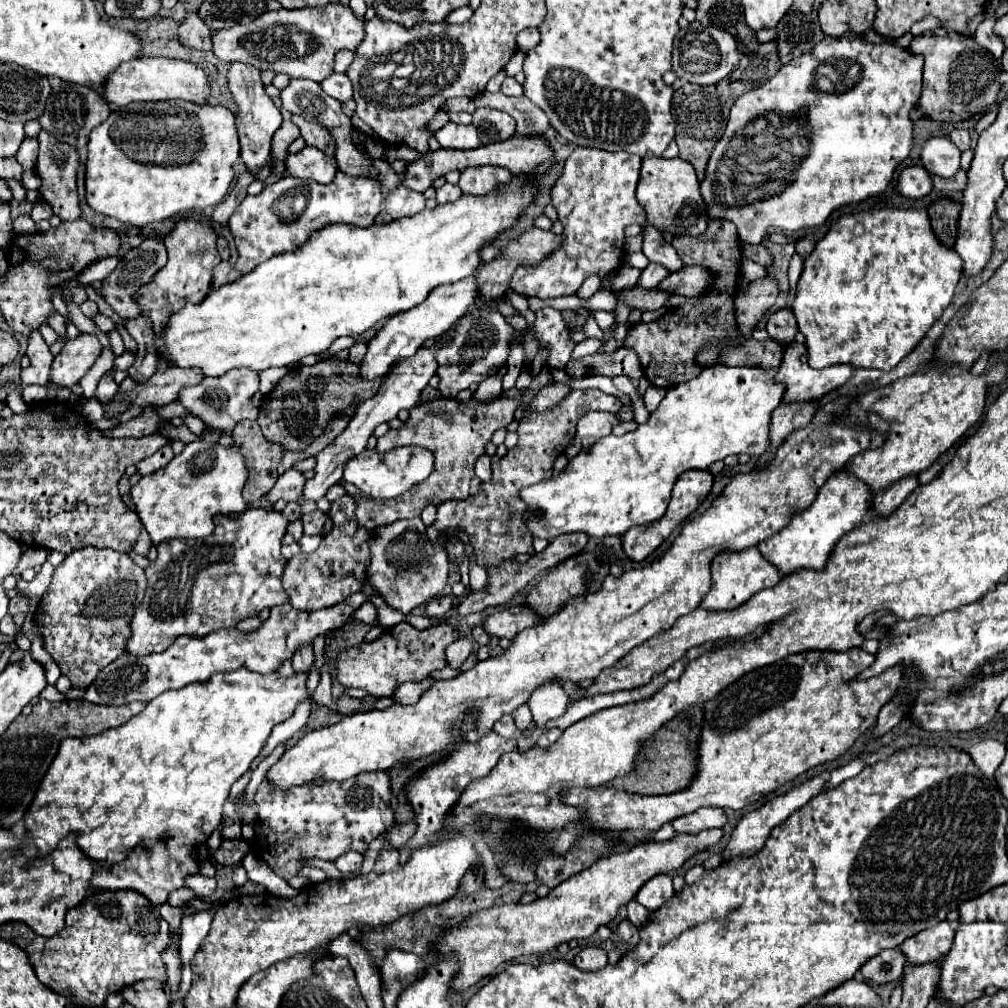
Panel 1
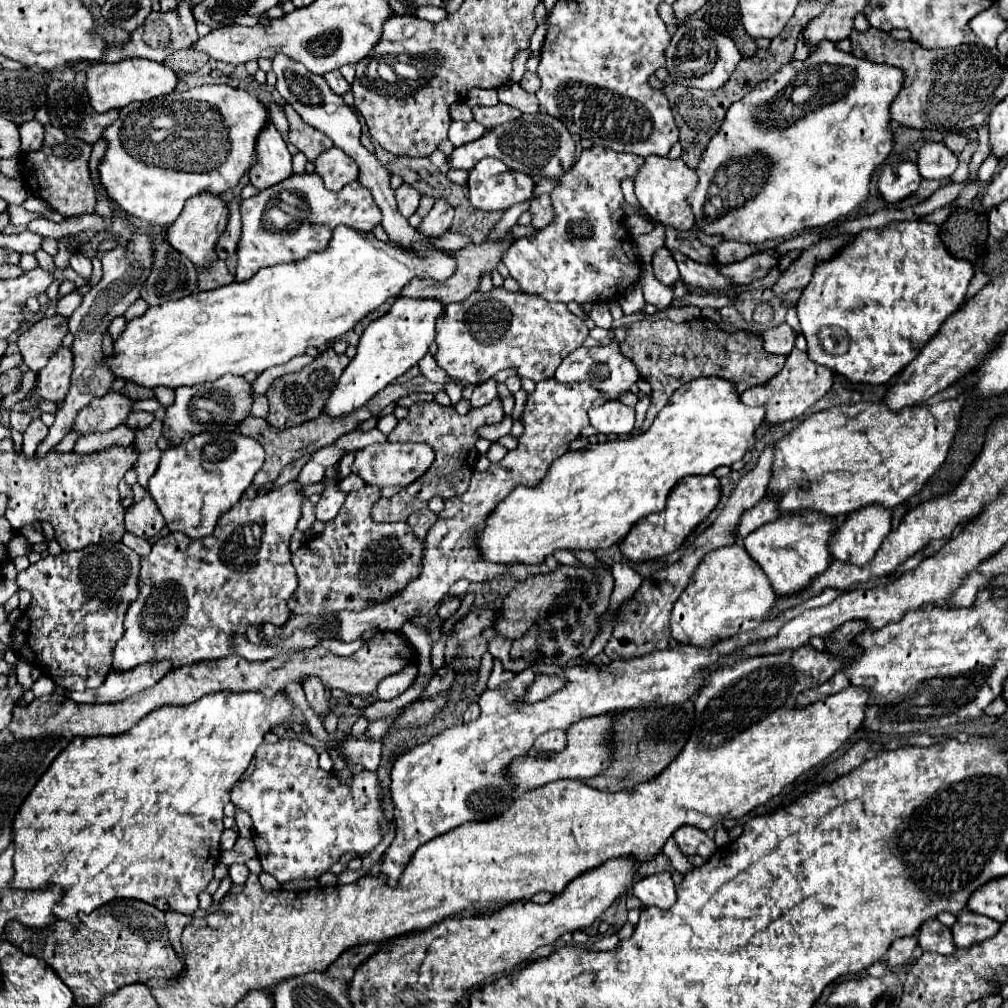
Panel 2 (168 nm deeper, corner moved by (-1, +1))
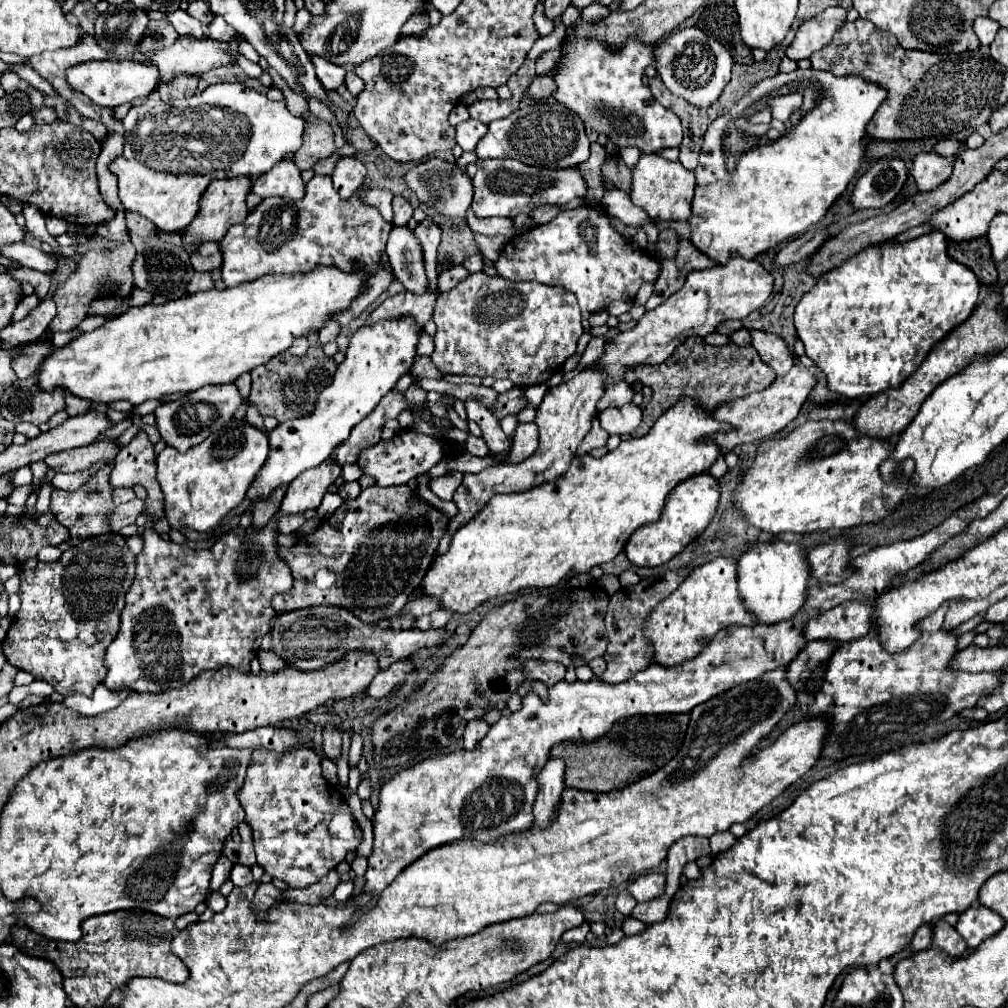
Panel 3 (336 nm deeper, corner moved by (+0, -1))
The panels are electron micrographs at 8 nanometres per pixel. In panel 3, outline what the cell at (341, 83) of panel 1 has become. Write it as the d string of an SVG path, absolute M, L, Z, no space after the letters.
M314 56L312 58L312 64L316 68L316 76L318 80L322 82L322 86L328 90L328 92L336 92L342 84L344 84L344 74L346 70L342 66L336 66L320 56Z

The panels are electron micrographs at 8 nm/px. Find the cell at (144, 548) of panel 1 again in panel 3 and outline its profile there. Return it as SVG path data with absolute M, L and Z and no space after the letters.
M138 432L134 440L124 446L116 460L110 474L110 483L116 487L134 487L134 484L142 484L148 492L148 498L144 500L146 510L144 514L158 522L164 518L164 506L162 506L162 492L156 482L156 452L154 444L146 436L146 432Z

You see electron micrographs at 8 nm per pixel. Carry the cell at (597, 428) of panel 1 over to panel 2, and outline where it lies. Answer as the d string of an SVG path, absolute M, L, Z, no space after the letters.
M605 402L599 408L589 410L589 420L595 430L607 436L631 434L635 428L635 410L623 402Z

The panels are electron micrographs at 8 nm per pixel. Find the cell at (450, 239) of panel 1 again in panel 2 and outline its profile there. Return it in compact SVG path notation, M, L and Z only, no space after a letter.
M337 226L333 240L325 252L307 256L297 264L277 264L261 268L257 276L245 282L231 282L217 290L193 292L185 298L165 302L149 308L143 316L127 322L125 330L113 342L113 354L103 358L115 378L133 382L145 388L179 388L195 386L203 382L213 382L223 374L245 376L247 372L265 372L271 366L285 364L295 356L305 354L307 346L321 346L343 336L369 312L379 308L387 298L397 298L399 290L411 278L433 278L447 280L455 270L455 260L445 250L429 250L417 254L413 250L403 250L393 246L393 242L383 244L373 234L363 234L349 226Z

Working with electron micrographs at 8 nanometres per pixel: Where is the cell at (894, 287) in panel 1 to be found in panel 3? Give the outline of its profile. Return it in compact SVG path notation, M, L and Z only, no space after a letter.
M930 232L908 242L868 246L864 252L860 250L856 256L848 258L842 266L822 274L814 288L802 296L794 314L796 334L804 342L806 354L826 374L830 390L848 398L872 396L892 386L900 386L918 370L936 342L972 314L978 302L978 280L982 284L994 284L998 280L986 236L964 242L948 240L948 254L942 232Z

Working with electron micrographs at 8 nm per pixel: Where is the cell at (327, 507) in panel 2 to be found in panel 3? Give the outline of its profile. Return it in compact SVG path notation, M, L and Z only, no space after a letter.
M345 482L340 488L338 493L344 500L352 500L360 494L360 484L358 482Z

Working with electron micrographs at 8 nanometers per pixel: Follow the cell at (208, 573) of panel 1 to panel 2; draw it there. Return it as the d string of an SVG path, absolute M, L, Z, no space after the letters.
M291 480L283 488L275 488L257 498L243 498L219 522L211 536L189 540L181 532L171 532L153 544L153 550L141 558L139 596L129 604L125 616L125 634L113 650L113 668L119 672L131 670L145 662L171 662L173 668L195 664L201 660L215 660L235 652L233 636L245 634L249 626L271 622L281 626L289 616L287 600L297 588L295 568L291 564L289 540L301 518L303 486Z

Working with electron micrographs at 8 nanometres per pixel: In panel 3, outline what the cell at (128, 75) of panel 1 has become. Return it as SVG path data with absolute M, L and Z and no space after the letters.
M92 60L92 62L72 66L66 72L66 80L68 80L70 88L80 90L94 104L98 104L102 108L114 108L114 106L120 106L126 102L134 102L138 98L146 98L158 86L158 70L152 64L134 62L134 60L124 60L124 62Z

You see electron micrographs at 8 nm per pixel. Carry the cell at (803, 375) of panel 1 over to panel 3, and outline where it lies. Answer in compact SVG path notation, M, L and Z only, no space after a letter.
M794 364L792 370L784 378L774 380L766 390L756 392L752 396L744 396L744 398L736 398L736 400L720 404L714 410L714 416L722 422L728 422L728 424L736 426L736 430L734 432L724 432L724 434L712 434L710 438L718 442L718 446L724 454L730 452L738 444L764 440L764 438L784 430L798 416L802 404L806 402L806 398L810 396L814 386L816 386L816 378L808 372L808 368L804 368L800 364Z

